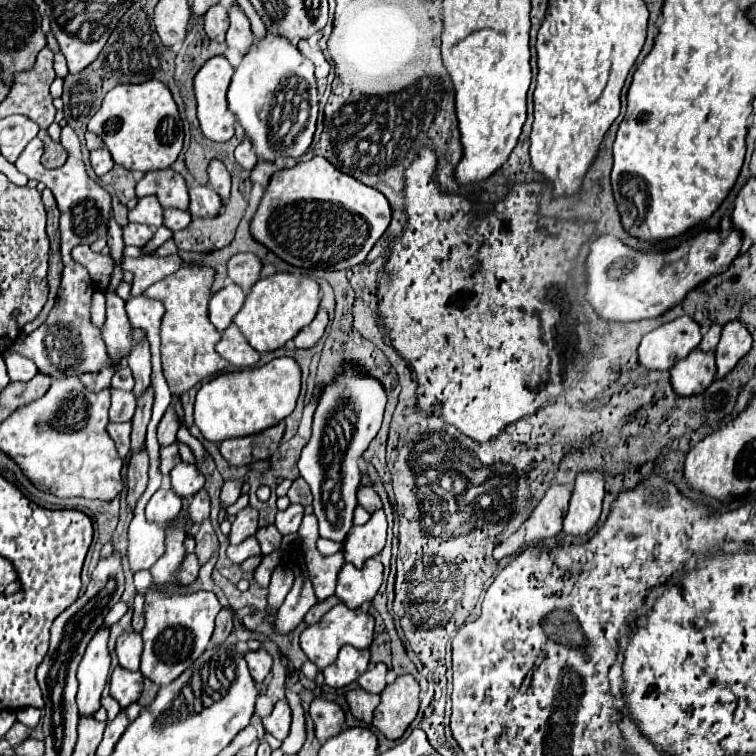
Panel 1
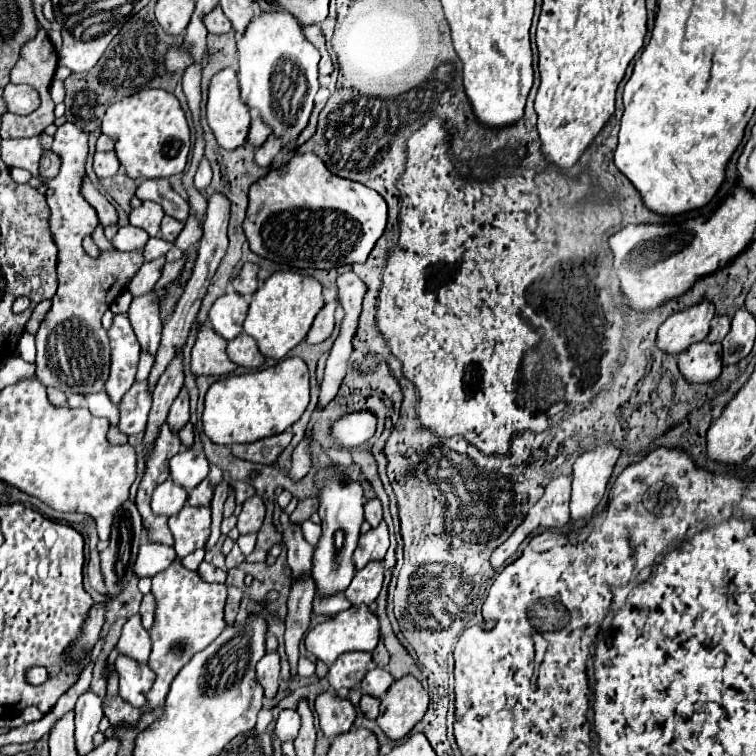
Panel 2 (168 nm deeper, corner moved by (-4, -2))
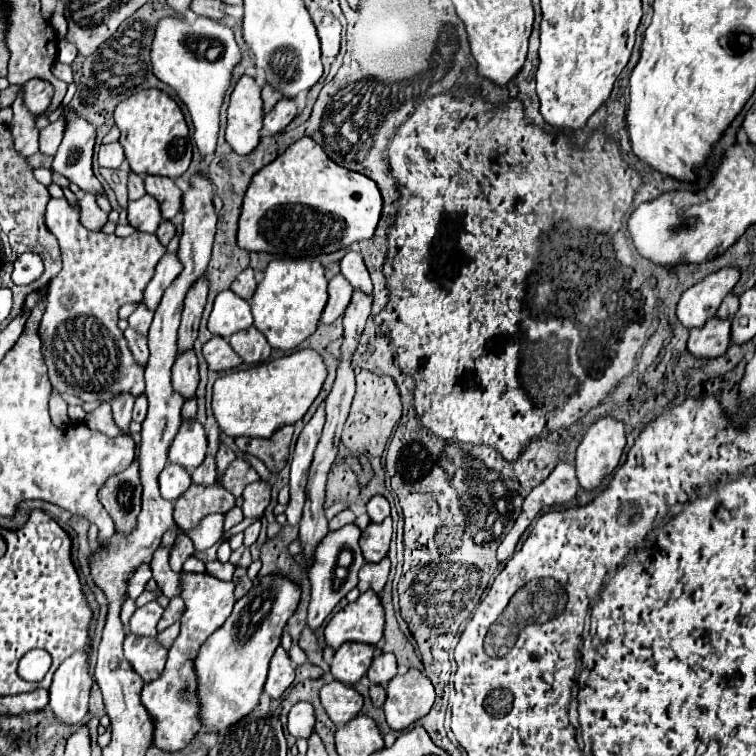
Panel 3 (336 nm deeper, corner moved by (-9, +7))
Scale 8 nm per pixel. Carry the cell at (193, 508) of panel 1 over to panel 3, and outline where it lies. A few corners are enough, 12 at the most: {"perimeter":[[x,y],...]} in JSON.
{"perimeter":[[208,452],[206,462],[192,472],[198,486],[216,484],[216,462]]}

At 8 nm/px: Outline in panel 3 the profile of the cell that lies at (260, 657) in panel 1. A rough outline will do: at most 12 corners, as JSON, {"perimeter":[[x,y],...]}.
{"perimeter":[[278,646],[270,660],[264,690],[280,698],[292,682],[290,656]]}

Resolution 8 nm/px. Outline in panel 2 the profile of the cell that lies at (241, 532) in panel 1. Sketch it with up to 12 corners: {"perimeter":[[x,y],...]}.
{"perimeter":[[259,495],[243,503],[237,529],[241,535],[257,533],[265,519]]}

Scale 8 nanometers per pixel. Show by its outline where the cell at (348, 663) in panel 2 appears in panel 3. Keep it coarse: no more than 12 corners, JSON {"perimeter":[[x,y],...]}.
{"perimeter":[[342,644],[330,664],[348,686],[368,672],[376,646]]}

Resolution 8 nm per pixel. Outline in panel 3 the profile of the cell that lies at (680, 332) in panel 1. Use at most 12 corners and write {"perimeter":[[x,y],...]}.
{"perimeter":[[722,268],[686,290],[676,316],[702,328],[738,282],[736,268]]}

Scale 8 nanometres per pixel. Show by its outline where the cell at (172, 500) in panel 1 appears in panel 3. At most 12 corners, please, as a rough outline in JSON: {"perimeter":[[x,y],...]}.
{"perimeter":[[168,464],[160,472],[160,494],[174,502],[190,486],[190,474]]}

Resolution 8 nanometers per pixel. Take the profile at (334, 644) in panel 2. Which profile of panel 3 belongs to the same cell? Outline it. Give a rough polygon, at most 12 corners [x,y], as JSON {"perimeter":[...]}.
{"perimeter":[[376,592],[336,612],[326,644],[378,644],[384,608]]}

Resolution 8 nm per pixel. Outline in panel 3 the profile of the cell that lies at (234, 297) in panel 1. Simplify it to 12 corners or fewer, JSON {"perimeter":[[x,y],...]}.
{"perimeter":[[220,292],[208,330],[222,338],[252,326],[248,300]]}

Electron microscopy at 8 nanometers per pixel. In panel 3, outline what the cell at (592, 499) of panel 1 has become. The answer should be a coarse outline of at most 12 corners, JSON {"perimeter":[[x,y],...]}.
{"perimeter":[[600,418],[576,450],[584,490],[600,486],[618,466],[622,422]]}

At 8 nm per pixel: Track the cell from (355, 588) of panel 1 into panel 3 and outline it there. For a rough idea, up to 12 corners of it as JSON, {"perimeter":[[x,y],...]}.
{"perimeter":[[390,560],[360,568],[358,590],[384,588],[390,572]]}

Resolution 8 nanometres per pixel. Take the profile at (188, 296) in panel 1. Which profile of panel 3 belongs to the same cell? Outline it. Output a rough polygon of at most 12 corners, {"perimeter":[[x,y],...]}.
{"perimeter":[[212,336],[204,344],[210,370],[228,370],[242,358],[228,340]]}

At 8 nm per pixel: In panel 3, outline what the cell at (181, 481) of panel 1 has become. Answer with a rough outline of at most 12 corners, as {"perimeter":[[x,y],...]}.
{"perimeter":[[184,420],[168,460],[192,472],[204,462],[202,424]]}

